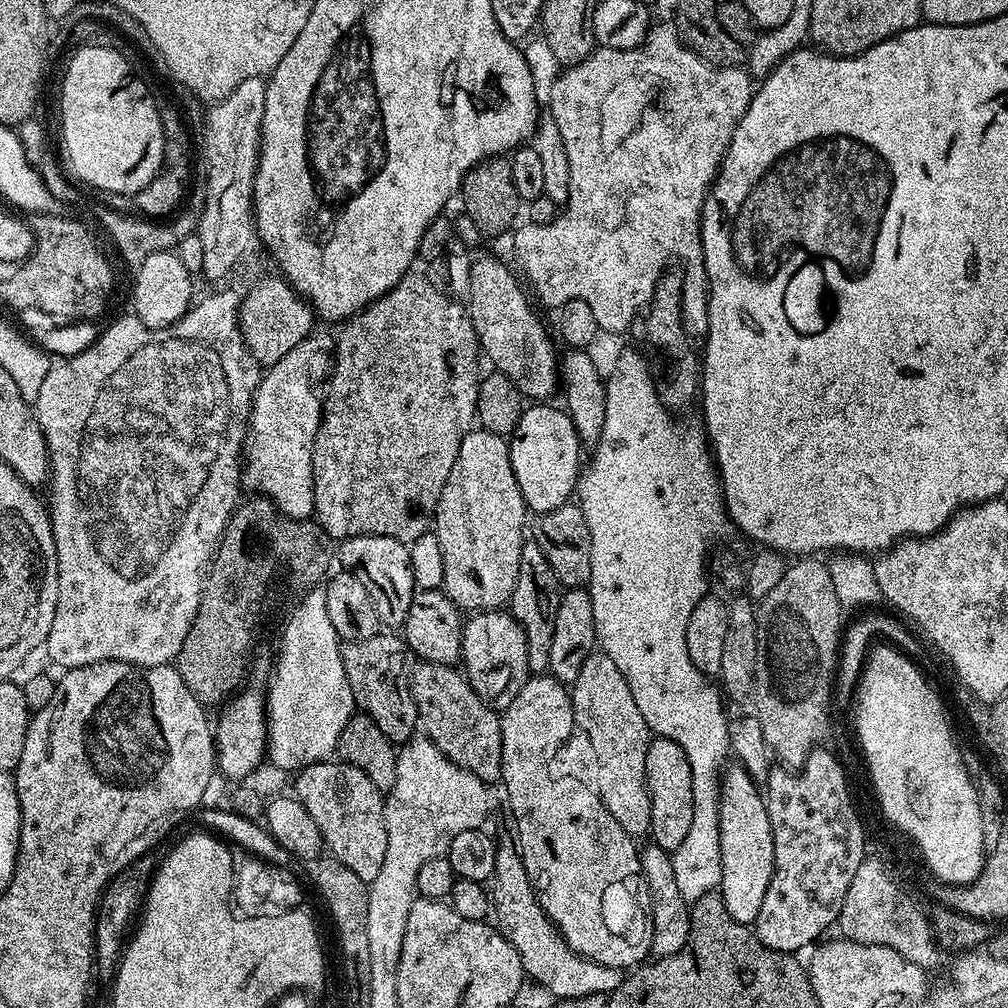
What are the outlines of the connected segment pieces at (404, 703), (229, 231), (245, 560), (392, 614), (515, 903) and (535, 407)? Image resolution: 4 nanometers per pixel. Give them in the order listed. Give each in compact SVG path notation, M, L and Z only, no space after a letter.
M378 634L374 638L366 638L365 640L354 640L348 643L345 643L342 648L342 662L346 666L346 682L350 682L350 690L354 694L356 699L356 707L359 709L363 715L368 716L375 724L378 726L378 730L382 730L382 734L386 734L386 738L392 741L393 744L397 746L403 746L412 739L414 733L418 728L418 717L416 715L416 707L414 706L414 698L412 697L412 691L408 685L410 679L410 653L401 637L396 634Z
M261 77L246 78L238 90L231 92L226 98L215 101L212 108L204 116L204 160L208 163L208 180L204 184L206 202L202 210L202 218L198 234L202 238L202 276L203 279L220 280L240 259L244 251L251 246L256 236L256 218L252 211L252 195L254 194L254 178L260 157L260 127L262 126L262 110L266 110L267 83Z
M259 494L254 498L248 501L245 499L224 527L224 535L216 545L216 553L204 578L196 616L186 634L186 642L182 642L182 650L178 650L174 661L182 682L190 686L190 690L205 706L223 705L229 697L241 691L245 683L244 675L248 672L248 659L251 658L252 647L256 644L252 631L260 624L260 615L263 614L264 603L268 600L268 587L279 576L288 576L288 584L292 588L315 588L329 575L328 567L332 560L334 564L333 549L332 552L328 549L330 537L323 532L315 519L292 520L289 516L283 516L271 500Z
M351 536L338 548L338 560L345 569L366 586L370 598L374 601L374 610L378 610L381 625L388 630L396 630L403 625L410 610L410 602L417 591L410 566L409 545L389 536Z
M501 839L497 843L494 874L490 879L490 895L495 927L512 943L514 950L518 950L527 979L536 980L546 986L547 990L552 991L560 1000L602 994L617 988L622 979L621 969L587 960L572 949L566 938L562 938L562 934L554 927L551 918L544 913L538 902L517 845L509 840Z
M536 402L525 407L508 445L514 478L518 478L518 490L522 490L527 511L532 514L558 510L558 506L569 503L577 491L582 471L582 443L574 422L563 407L551 408L550 405Z

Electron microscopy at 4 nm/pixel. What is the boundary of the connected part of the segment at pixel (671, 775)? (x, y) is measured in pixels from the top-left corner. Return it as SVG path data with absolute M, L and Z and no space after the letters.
M656 736L649 743L646 750L646 782L652 807L651 839L669 854L675 853L683 849L684 840L693 833L696 818L690 762L686 754L682 754L682 746L678 746L678 742L670 742L666 738Z

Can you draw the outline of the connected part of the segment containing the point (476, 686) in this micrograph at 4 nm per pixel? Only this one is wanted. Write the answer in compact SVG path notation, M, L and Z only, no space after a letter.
M508 610L477 612L469 615L462 624L462 650L460 651L462 671L468 678L468 685L486 702L490 708L503 710L518 698L518 690L529 678L528 659L526 658L526 634L522 626Z

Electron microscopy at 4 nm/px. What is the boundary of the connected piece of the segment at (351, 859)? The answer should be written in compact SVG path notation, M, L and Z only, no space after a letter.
M343 762L332 763L311 764L299 769L294 795L310 810L310 818L318 822L331 859L342 862L342 866L350 866L358 878L371 882L378 878L378 870L382 870L382 862L386 862L386 796L362 770Z

